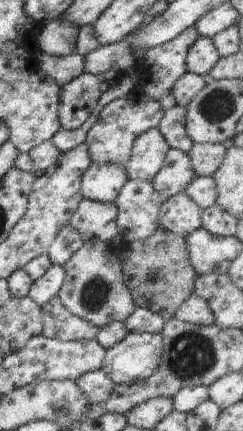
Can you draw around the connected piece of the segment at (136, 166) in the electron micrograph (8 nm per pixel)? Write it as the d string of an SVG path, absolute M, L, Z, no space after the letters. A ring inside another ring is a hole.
M159 129L149 130L137 137L133 145L131 158L125 166L129 179L152 180L161 170L170 146Z

